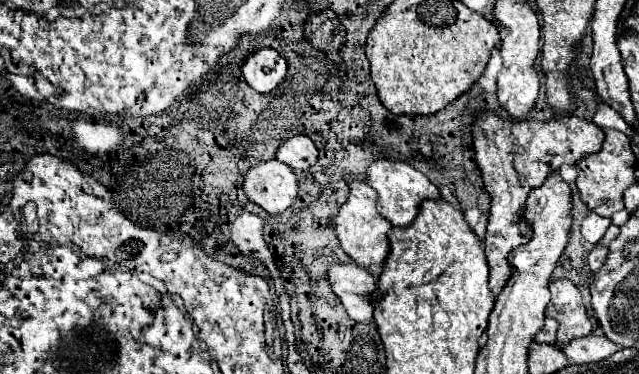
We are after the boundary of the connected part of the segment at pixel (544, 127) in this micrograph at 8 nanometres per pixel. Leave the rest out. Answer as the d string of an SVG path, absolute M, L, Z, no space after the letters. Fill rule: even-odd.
M481 111L473 125L475 161L483 173L485 189L491 195L491 215L487 225L485 253L489 261L489 287L495 295L503 289L511 275L507 255L513 247L527 243L531 231L527 229L521 213L525 199L533 187L543 185L549 171L561 165L573 165L579 159L593 155L603 145L605 133L593 121L583 117L563 117L551 121L503 121L489 111Z

